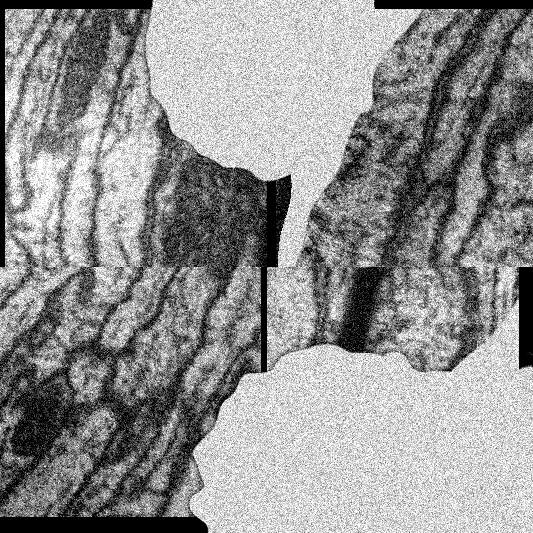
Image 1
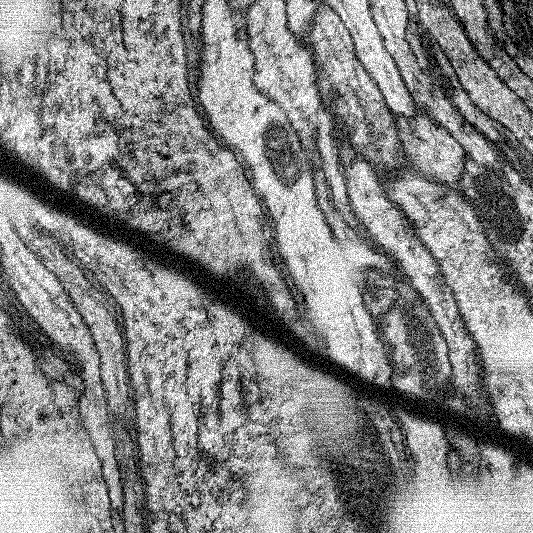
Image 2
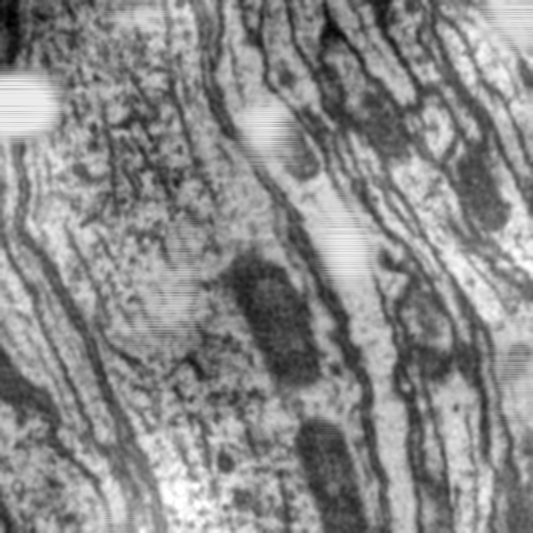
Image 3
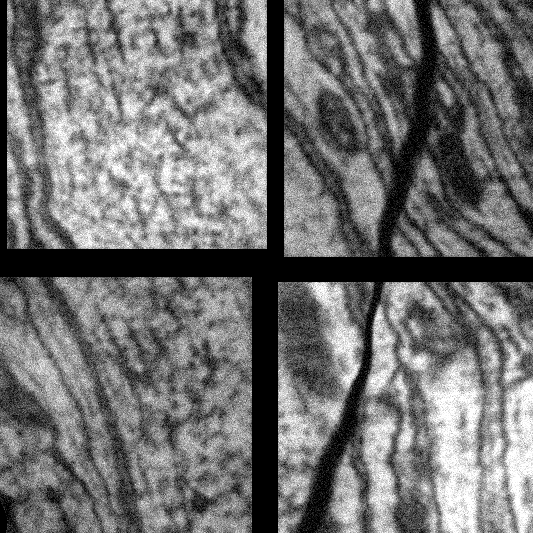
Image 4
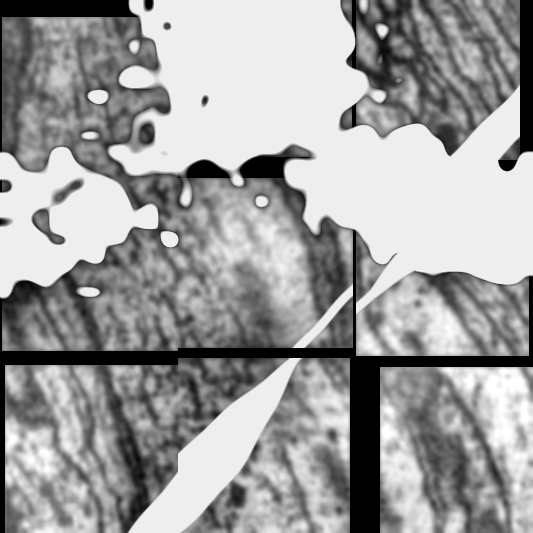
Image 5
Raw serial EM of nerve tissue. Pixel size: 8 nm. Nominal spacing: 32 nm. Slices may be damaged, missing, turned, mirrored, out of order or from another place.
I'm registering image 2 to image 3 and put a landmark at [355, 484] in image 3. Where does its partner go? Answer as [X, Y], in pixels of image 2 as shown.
[375, 436]

